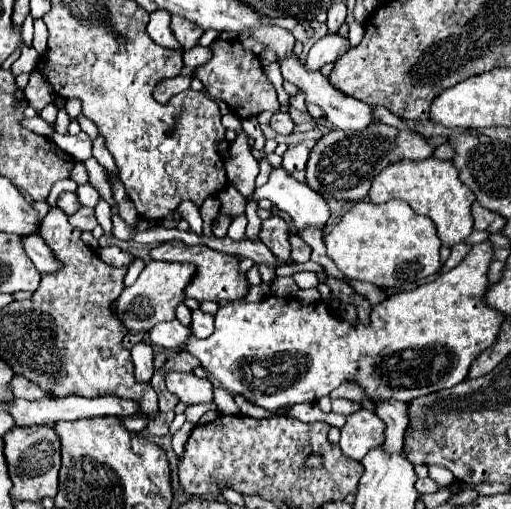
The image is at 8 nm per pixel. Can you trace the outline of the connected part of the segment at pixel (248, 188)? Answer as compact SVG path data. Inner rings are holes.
M239 131L231 147L231 157L225 161L227 177L233 187L239 189L243 197L249 197L255 191L255 177L259 173L259 161L251 155L247 145L247 133Z

